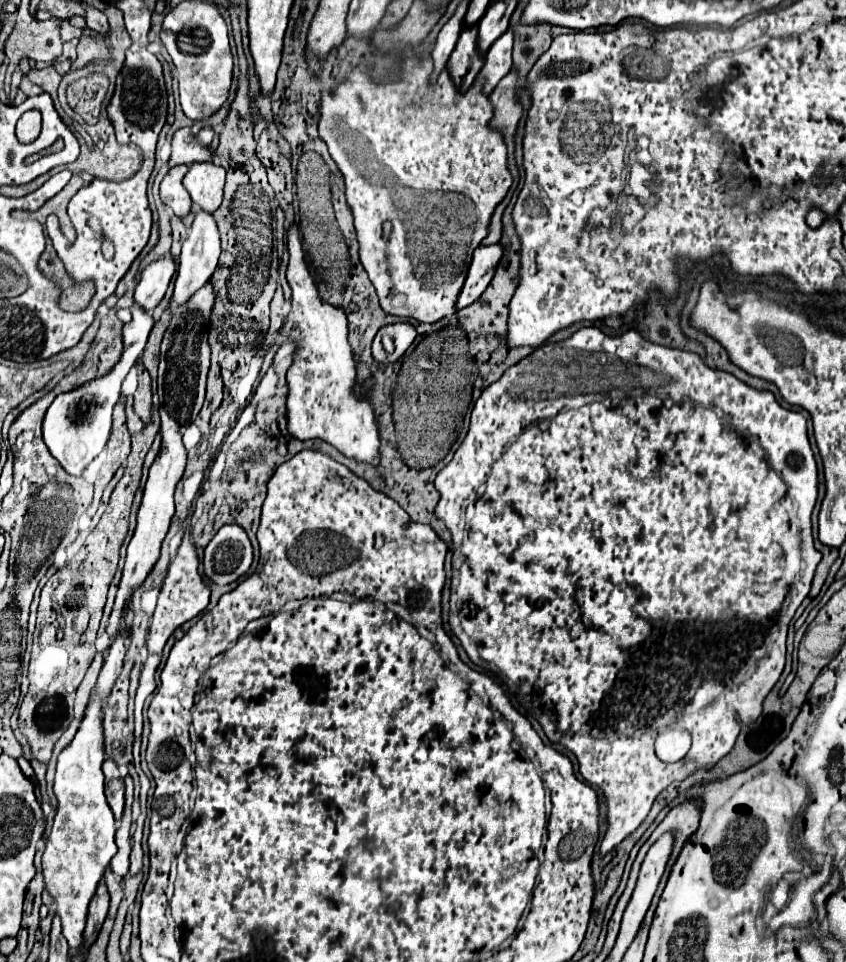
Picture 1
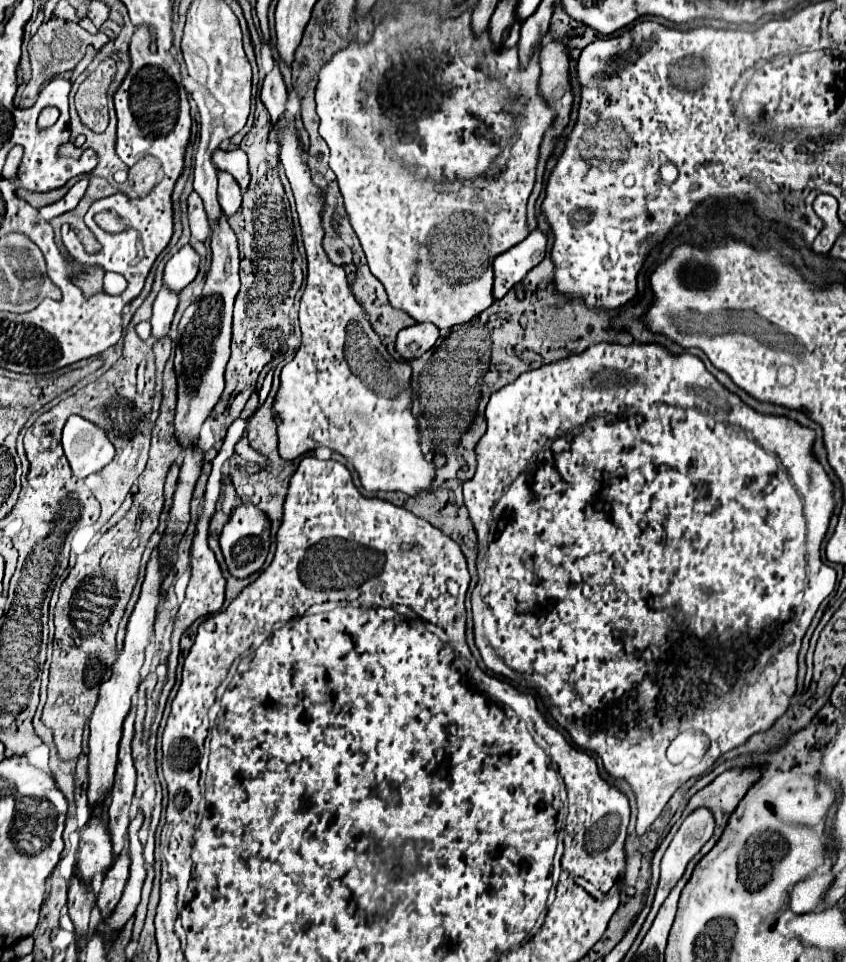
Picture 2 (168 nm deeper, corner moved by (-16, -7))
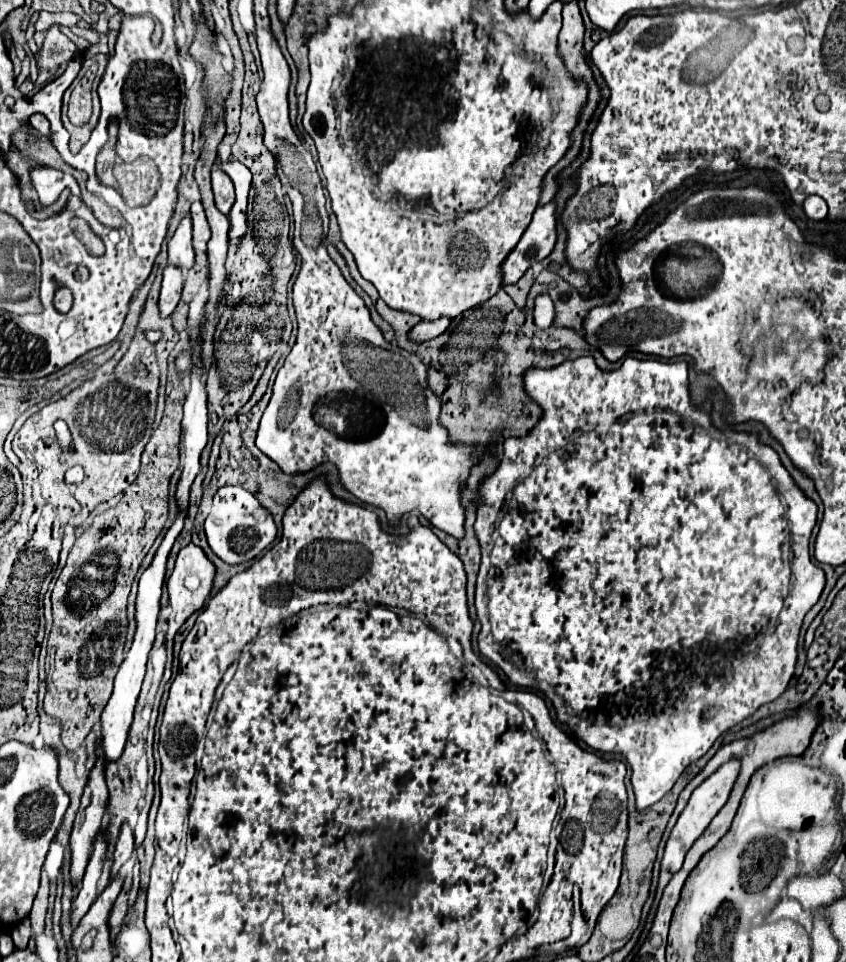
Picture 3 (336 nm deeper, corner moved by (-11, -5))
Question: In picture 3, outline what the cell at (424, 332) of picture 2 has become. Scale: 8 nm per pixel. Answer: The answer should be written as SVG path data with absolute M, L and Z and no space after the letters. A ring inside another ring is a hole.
M439 318L435 322L419 322L413 326L413 330L409 332L409 338L413 342L427 342L437 338L439 334L443 334L447 330L447 326L451 324L449 318Z

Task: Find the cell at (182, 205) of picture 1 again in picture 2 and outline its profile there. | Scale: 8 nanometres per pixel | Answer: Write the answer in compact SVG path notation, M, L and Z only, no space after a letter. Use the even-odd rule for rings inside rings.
M192 192L190 198L188 198L188 220L190 220L192 238L204 242L210 236L212 230L210 230L206 212L204 212L204 204L202 204L202 200L200 200L200 196L196 192Z

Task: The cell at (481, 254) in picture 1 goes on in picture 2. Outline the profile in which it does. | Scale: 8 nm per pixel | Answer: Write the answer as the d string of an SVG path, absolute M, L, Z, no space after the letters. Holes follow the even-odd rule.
M536 228L520 244L496 256L494 260L494 298L496 300L504 298L512 286L520 284L524 276L542 262L542 258L546 256L546 246L548 246L546 234L540 228Z

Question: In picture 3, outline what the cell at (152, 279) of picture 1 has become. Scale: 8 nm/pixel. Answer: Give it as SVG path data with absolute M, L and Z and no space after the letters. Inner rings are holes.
M185 216L169 240L169 264L179 266L187 274L195 264L195 250L191 244L191 218Z

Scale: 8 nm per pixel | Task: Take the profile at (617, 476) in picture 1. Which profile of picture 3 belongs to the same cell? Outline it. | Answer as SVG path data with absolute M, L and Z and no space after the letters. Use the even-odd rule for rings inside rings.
M583 356L577 360L561 362L551 370L525 370L523 388L527 396L541 406L543 428L539 424L525 436L507 438L503 444L505 452L499 466L479 484L479 528L481 532L497 534L491 548L491 564L489 552L483 552L482 555L487 558L481 558L476 581L475 606L481 624L479 650L487 660L491 660L497 668L505 672L511 684L537 686L537 690L543 690L551 698L551 702L557 702L557 718L571 728L577 740L583 740L587 746L599 752L621 754L633 770L633 792L637 800L637 810L645 810L659 802L673 788L681 772L691 762L699 760L723 732L753 716L759 706L777 700L787 690L795 672L801 622L805 614L817 604L825 588L825 572L817 568L809 556L809 538L817 522L817 504L807 498L807 494L795 484L787 468L781 464L779 454L771 446L765 446L759 440L759 434L721 430L713 426L709 394L705 396L701 408L695 408L689 392L687 362L639 360L629 356L617 370L601 370L593 356ZM627 408L631 410L631 414L627 414ZM635 410L653 412L635 414ZM573 424L593 424L593 428L573 432ZM755 458L759 462L755 462ZM763 466L769 470L769 474L767 470L763 470ZM771 478L775 480L775 484L771 482ZM510 492L511 498L505 500ZM489 524L493 524L493 528L489 528ZM486 592L489 602L483 600ZM711 618L723 618L723 622L707 624L711 622ZM775 618L779 618L779 622L775 632L771 634ZM531 674L535 674L535 680L531 678Z

